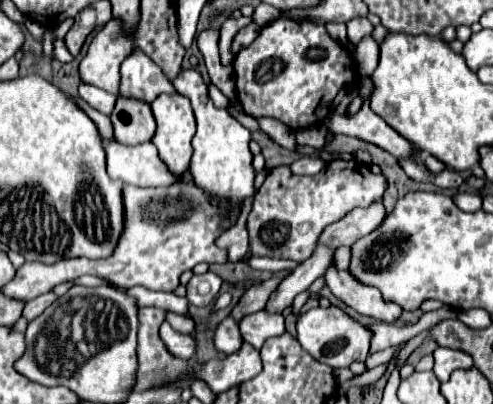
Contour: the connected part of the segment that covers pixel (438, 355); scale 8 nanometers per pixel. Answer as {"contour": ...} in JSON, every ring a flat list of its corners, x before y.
{"contour":[[436,347,434,351,434,375,440,381,448,381,450,373,454,369,468,369,472,367,472,357,462,353,462,351,454,351,454,349,446,349,446,347]]}

